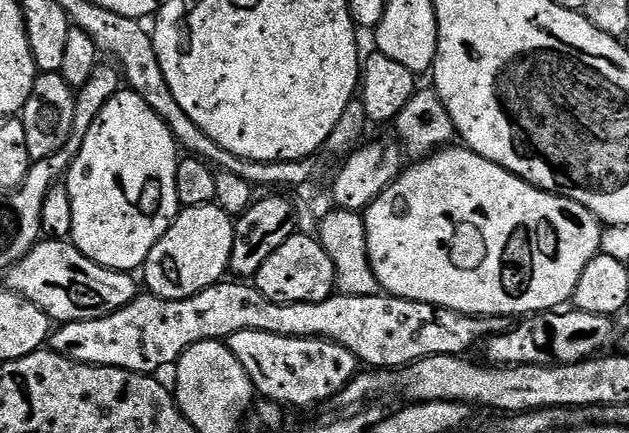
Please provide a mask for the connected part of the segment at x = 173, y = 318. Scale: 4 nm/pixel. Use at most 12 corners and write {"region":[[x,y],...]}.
{"region":[[250,282],[143,293],[50,350],[154,376],[194,343],[331,339],[368,368],[466,356],[509,331],[386,293],[278,303]]}

